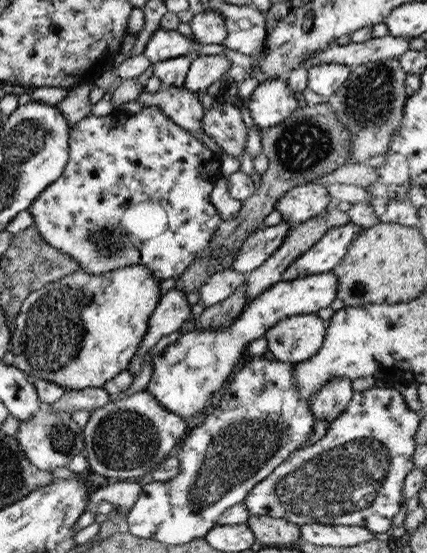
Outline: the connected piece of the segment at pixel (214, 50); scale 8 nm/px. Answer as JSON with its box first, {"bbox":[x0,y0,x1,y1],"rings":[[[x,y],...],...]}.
{"bbox":[142,29,225,63],"rings":[[[157,29],[144,47],[142,55],[150,61],[156,63],[166,61],[180,56],[192,56],[196,52],[196,56],[221,56],[225,46],[220,45],[200,45],[194,41],[192,36],[181,36],[177,30],[160,30]]]}

